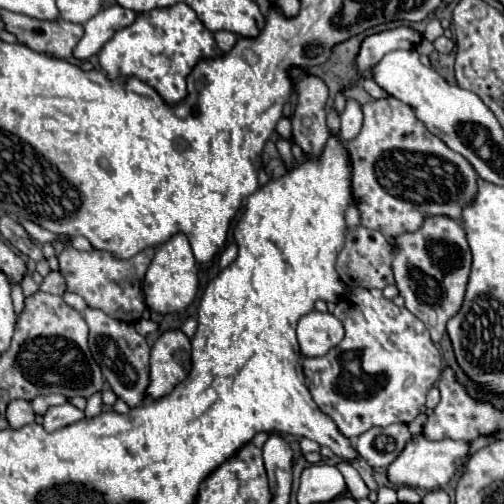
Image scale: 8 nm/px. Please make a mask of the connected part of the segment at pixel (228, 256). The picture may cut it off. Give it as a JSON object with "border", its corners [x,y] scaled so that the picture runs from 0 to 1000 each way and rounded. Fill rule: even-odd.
{"border":[[[466,482],[454,484],[444,492],[444,496],[446,498],[437,504],[435,512],[437,534],[444,534],[454,528],[468,514],[472,504],[472,492]]]}

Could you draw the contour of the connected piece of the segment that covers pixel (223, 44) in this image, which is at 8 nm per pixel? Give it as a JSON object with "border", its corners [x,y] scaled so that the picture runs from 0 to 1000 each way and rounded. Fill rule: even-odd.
{"border":[[[429,63],[425,75],[429,75],[429,87],[433,87],[433,95],[440,103],[452,103],[468,87],[468,79],[472,79],[472,71],[460,67],[460,63]]]}

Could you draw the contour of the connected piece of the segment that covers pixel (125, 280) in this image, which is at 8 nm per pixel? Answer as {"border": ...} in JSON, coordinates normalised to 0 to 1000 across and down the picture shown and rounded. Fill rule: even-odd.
{"border":[[[131,492],[119,508],[119,544],[131,556],[131,575],[163,587],[179,611],[194,611],[210,623],[218,623],[230,635],[266,643],[282,631],[282,619],[290,615],[290,595],[282,583],[282,552],[306,512],[306,492],[286,492],[270,508],[254,516],[226,512],[226,504],[210,496],[187,496],[187,500],[159,500],[151,492]]]}

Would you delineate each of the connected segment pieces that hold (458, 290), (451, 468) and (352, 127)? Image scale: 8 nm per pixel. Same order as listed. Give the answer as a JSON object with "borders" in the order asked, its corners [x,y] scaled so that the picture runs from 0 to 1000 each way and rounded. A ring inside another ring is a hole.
{"borders":[[[[853,429],[853,433],[845,433],[845,440],[833,456],[790,468],[786,488],[790,488],[790,500],[782,508],[778,532],[782,532],[782,552],[786,552],[786,567],[794,575],[794,587],[806,595],[806,611],[845,643],[845,651],[857,667],[857,679],[869,683],[885,659],[885,639],[913,615],[921,579],[925,579],[925,563],[929,563],[937,504],[933,504],[929,480],[925,480],[921,452],[913,448],[913,440],[901,440],[893,433]]],[[[837,861],[817,865],[817,873],[806,881],[798,901],[770,925],[770,952],[778,964],[821,964],[833,972],[865,972],[877,968],[901,937],[921,921],[921,909],[929,905],[929,881],[905,877],[905,873],[873,873],[857,877],[845,873]]],[[[687,198],[687,214],[679,222],[679,254],[675,254],[675,266],[679,266],[679,278],[698,278],[714,254],[718,254],[718,218],[714,218],[714,206],[706,198]]]]}

